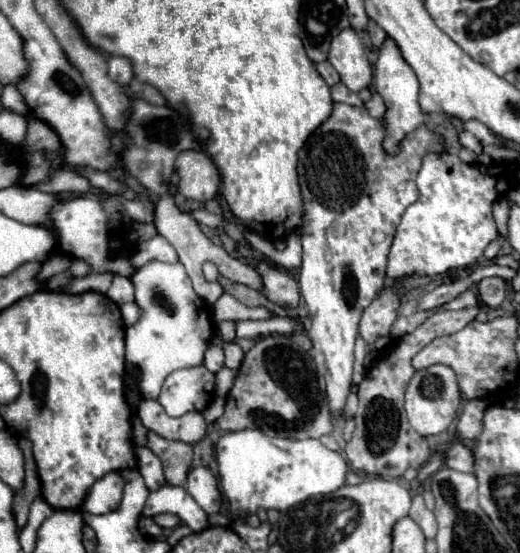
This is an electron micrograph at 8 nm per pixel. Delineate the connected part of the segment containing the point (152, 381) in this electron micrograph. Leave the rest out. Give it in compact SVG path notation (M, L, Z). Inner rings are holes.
M149 261L131 275L131 283L135 285L135 303L141 309L141 317L125 331L125 383L137 383L141 397L157 399L171 371L203 363L205 349L215 333L211 311L209 305L195 295L181 263Z

